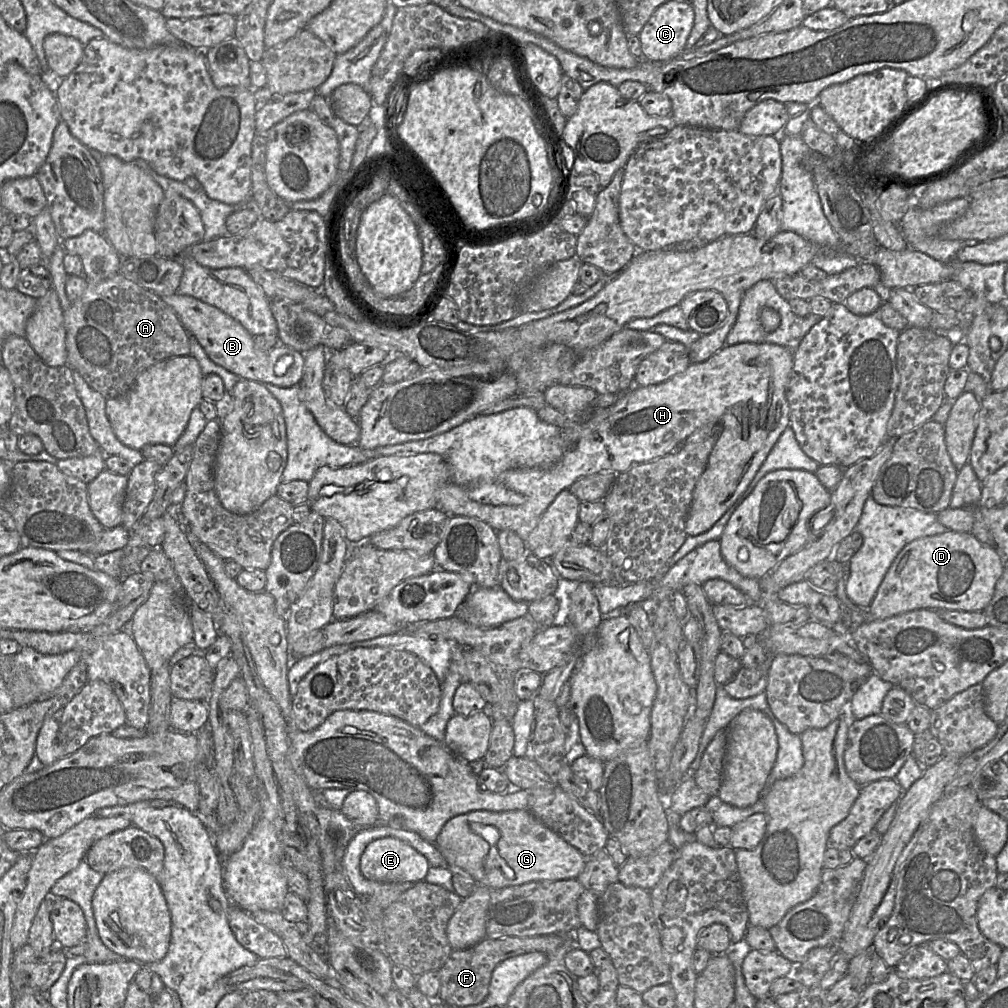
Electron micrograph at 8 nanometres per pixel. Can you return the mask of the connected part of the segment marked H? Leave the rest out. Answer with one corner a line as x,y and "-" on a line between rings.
739,343
733,346
724,345
724,347
711,356
708,360
701,363
691,363
689,367
682,373
674,376
668,381
647,387
639,387
626,394
614,405
603,408
594,409
591,412
587,412
581,421
573,422
573,426
567,426
561,430
561,437
564,441
564,453
561,460
554,466
548,469
513,469
509,470
501,475
501,485
507,489
512,490
525,496
526,501
521,506
493,506
478,503
472,500
467,493
467,490
452,482
447,483
436,492
436,507
450,516
456,517
470,517
485,522
496,532
512,531
516,533
523,541
527,542
531,532
536,528
544,513
549,506
554,502
556,497
563,491
569,490
570,487
578,480
595,475
602,472
613,472
621,474
628,471
630,468
636,465
644,464
658,458
664,457
672,453
675,449
679,449
682,443
692,435
699,428
710,423
721,423
723,430
715,445
709,454
706,468
700,478
698,479
693,491
692,503
688,512
688,516
685,524
685,532
689,536
697,536
710,530
713,525
726,513
726,511
738,500
738,498
746,491
752,480
754,479
759,468
764,463
765,459
769,455
770,451
774,447
775,443
779,439
783,431
790,427
790,408
786,399
787,385
790,379
791,370
793,367
793,351
783,347
781,345
772,343

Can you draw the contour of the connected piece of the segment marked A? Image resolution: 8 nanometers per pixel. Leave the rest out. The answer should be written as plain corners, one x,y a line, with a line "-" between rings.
118,273
100,282
88,282
82,295
63,312
67,366
76,370
87,385
105,400
126,393
137,377
153,365
174,357
190,356
189,333
175,311
161,297

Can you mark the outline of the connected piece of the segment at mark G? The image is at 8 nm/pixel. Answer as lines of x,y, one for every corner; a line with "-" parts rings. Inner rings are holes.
529,810
470,811
452,817
434,845
448,868
465,872
491,890
532,881
576,879
587,857
539,821

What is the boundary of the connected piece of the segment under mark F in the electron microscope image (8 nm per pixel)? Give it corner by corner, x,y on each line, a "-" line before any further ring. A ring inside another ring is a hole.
557,935
537,937
504,937
499,939
485,938
476,945
453,950
438,970
440,976
440,991
438,1000
451,1007
472,1006
482,1003
488,993
489,985
495,967
504,960
529,952
553,953
566,940
566,937

